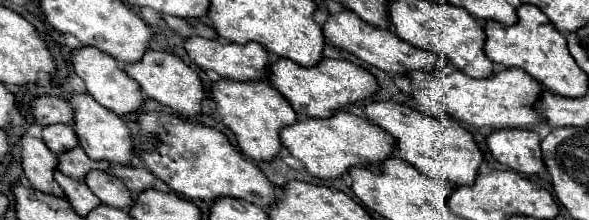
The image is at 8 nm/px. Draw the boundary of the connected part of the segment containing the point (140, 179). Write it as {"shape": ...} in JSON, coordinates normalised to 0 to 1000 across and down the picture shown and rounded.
{"shape":[[[200,745],[200,755],[190,755],[187,782],[194,800],[200,800],[224,882],[234,882],[234,873],[241,873],[248,855],[258,855],[261,827],[265,827],[265,809],[255,782],[248,782],[248,764],[241,764],[241,755]]]}

